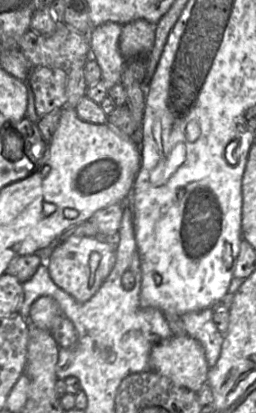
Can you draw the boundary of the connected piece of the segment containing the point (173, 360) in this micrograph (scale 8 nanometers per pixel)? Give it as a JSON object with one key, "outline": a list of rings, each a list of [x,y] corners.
{"outline":[[[173,335],[154,345],[149,363],[152,371],[194,392],[207,383],[210,370],[204,348],[189,335]]]}

